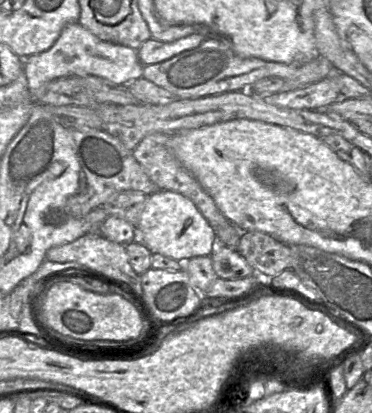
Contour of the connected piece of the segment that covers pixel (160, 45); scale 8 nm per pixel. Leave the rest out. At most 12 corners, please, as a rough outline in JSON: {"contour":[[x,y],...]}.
{"contour":[[191,34],[172,42],[150,38],[137,50],[143,65],[168,60],[205,41]]}

